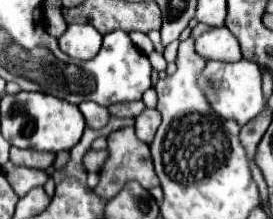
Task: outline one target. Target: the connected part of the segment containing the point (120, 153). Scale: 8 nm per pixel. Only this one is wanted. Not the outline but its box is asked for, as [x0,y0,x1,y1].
[93,126,159,198]

